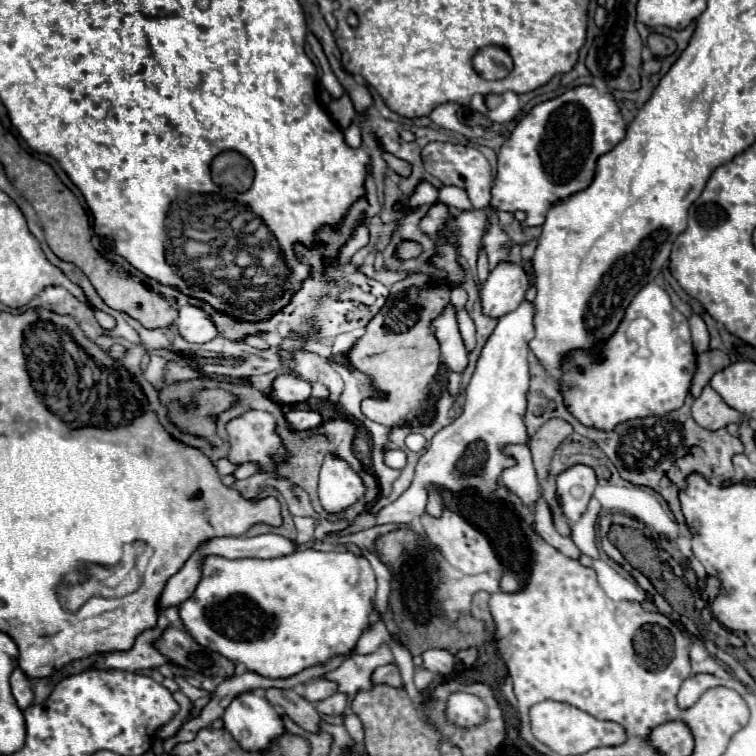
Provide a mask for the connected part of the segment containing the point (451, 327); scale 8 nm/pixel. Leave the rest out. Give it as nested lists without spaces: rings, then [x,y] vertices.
[[[448,306],[434,322],[432,328],[440,340],[440,350],[442,350],[442,362],[450,372],[462,374],[468,366],[468,356],[458,332],[454,308]]]

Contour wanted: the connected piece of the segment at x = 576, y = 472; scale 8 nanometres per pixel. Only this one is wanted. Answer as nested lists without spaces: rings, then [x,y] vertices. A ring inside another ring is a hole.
[[[576,464],[556,478],[556,496],[562,500],[562,512],[570,524],[580,520],[592,492],[596,488],[596,474],[584,464]]]

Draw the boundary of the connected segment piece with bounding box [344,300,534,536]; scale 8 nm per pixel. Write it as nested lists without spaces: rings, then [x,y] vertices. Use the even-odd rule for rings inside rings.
[[[522,302],[514,312],[508,312],[500,318],[496,330],[488,338],[482,356],[476,364],[474,376],[466,388],[466,404],[460,418],[456,418],[450,426],[442,428],[424,450],[416,464],[414,480],[410,488],[392,504],[382,508],[376,514],[358,516],[344,536],[366,530],[374,524],[386,522],[414,522],[426,512],[428,490],[444,488],[452,494],[460,494],[464,490],[476,490],[480,494],[494,494],[498,488],[498,478],[504,468],[516,466],[512,456],[504,454],[504,448],[510,444],[528,444],[530,436],[524,426],[524,412],[528,406],[526,392],[530,386],[528,376],[528,342],[534,336],[534,304]]]

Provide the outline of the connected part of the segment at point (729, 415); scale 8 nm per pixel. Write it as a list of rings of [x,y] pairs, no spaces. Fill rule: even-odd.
[[[706,386],[702,390],[702,394],[694,400],[692,416],[706,430],[726,428],[730,422],[738,422],[740,420],[740,412],[730,408],[722,400],[722,396],[716,390],[712,390],[710,386]]]

